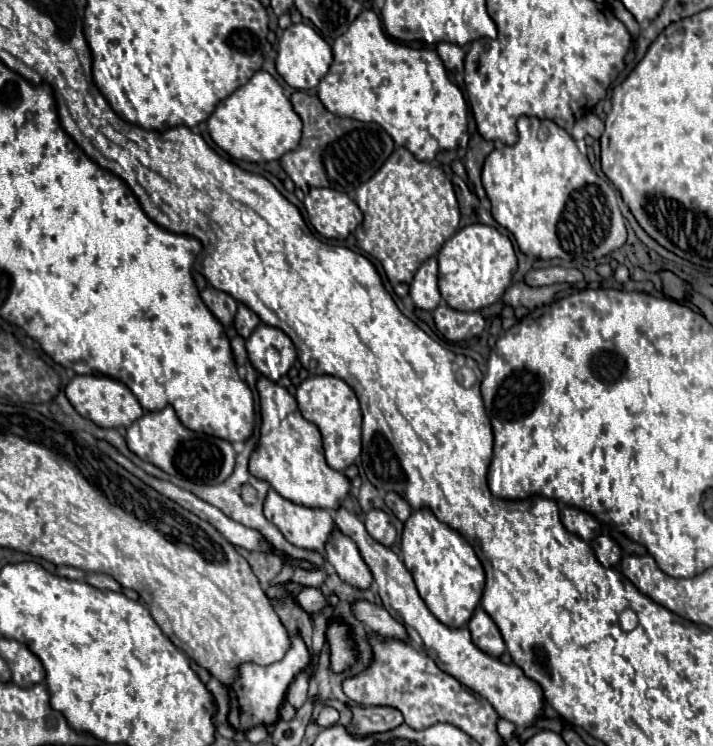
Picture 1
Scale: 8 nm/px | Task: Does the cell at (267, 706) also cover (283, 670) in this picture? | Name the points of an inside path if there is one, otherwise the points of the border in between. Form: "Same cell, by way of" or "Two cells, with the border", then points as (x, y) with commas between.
Same cell, by way of (278, 687)

